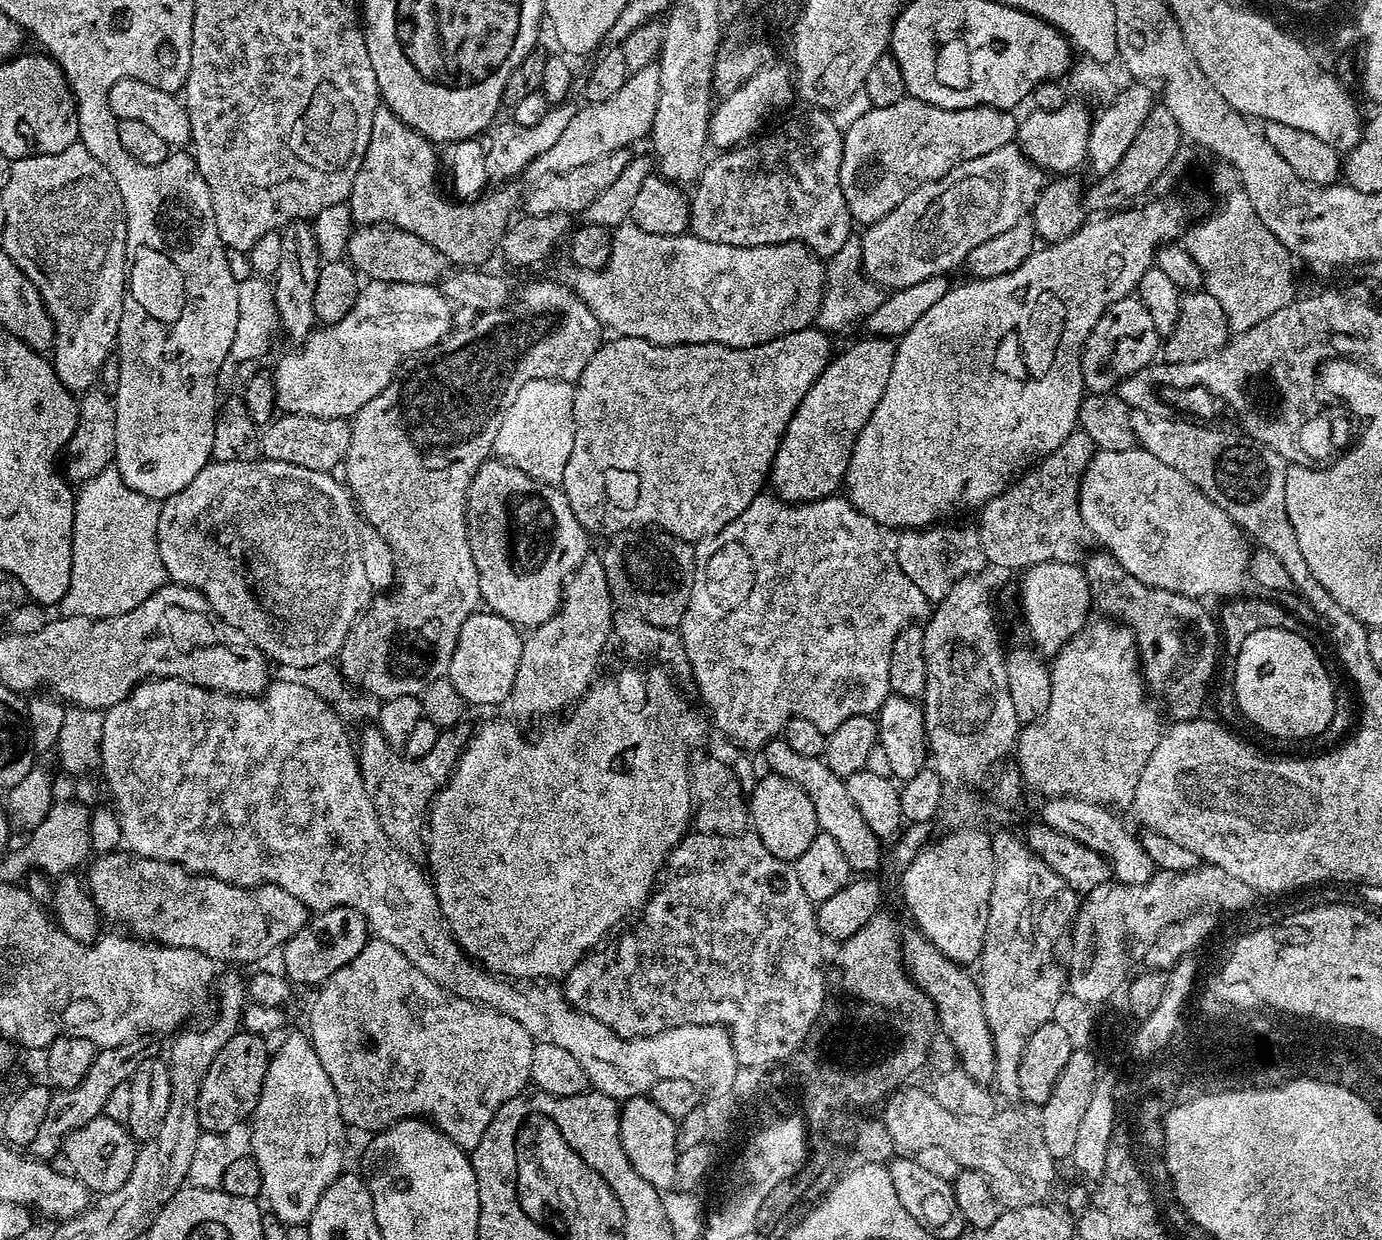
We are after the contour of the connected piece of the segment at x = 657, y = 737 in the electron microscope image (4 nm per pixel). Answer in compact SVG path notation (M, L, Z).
M655 671L647 673L648 708L641 712L627 712L626 709L619 708L624 706L618 703L615 687L611 683L597 683L589 687L579 703L563 717L565 720L561 724L542 729L533 740L523 740L516 733L517 725L512 722L477 727L448 783L432 801L430 815L426 820L426 848L428 844L428 868L432 871L430 884L434 889L438 909L452 939L487 971L504 978L515 978L520 982L556 982L567 976L568 971L593 951L599 945L596 943L615 924L622 923L631 912L639 913L642 906L648 903L648 897L652 895L657 883L658 873L667 865L669 854L680 840L689 835L690 825L694 820L694 797L688 751L700 739L700 743L705 739L706 729L704 730L703 718L680 697L680 688L674 683L673 677L667 671Z

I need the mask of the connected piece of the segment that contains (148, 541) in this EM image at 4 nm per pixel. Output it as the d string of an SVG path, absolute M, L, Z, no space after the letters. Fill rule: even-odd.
M109 466L100 475L96 475L94 479L88 480L80 489L79 496L75 506L72 506L72 542L71 542L71 564L70 564L70 580L68 582L67 594L61 600L61 615L80 616L85 620L108 619L114 616L129 612L130 609L138 607L146 598L153 596L159 591L160 583L165 583L166 573L156 555L156 530L158 518L160 517L160 504L157 501L145 498L136 493L127 490L125 484L121 481L119 474L114 466Z

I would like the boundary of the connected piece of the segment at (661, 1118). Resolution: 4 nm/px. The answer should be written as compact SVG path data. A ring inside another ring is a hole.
M647 1095L635 1096L620 1110L620 1137L626 1150L626 1158L630 1158L634 1170L638 1170L638 1174L642 1174L642 1178L646 1178L650 1186L661 1190L677 1187L676 1125L677 1121L662 1114L662 1110L658 1110L658 1106L654 1106L654 1102L648 1099Z

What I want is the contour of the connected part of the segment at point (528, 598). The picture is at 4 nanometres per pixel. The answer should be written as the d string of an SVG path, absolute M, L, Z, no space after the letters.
M489 458L476 469L472 485L468 488L466 523L470 554L480 579L480 598L491 611L514 626L525 624L528 630L545 624L560 611L564 585L585 556L589 555L590 536L574 518L559 487L541 486L537 480L529 479L516 468Z

